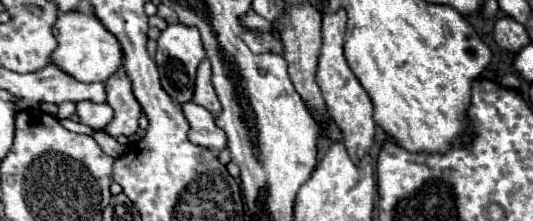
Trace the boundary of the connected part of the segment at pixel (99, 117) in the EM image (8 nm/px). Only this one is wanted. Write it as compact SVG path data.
M79 101L77 103L77 117L83 125L87 125L91 129L103 129L111 121L113 111L111 111L111 107L107 107L107 103L95 105L91 101Z

